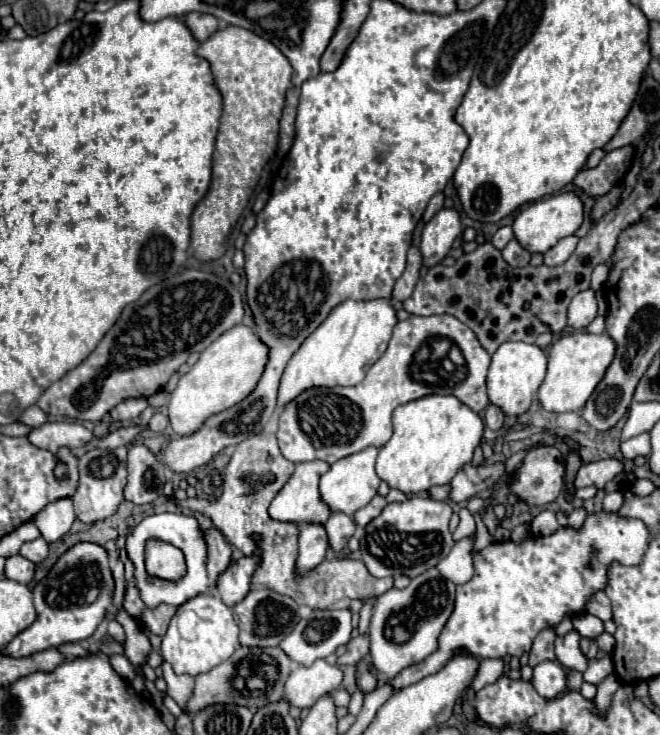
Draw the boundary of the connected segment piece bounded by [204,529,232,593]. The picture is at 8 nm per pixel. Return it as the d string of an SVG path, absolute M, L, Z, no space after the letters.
M218 529L206 531L204 539L208 543L208 577L210 577L208 593L214 593L214 585L220 571L224 571L224 567L228 567L228 563L232 561L232 549Z

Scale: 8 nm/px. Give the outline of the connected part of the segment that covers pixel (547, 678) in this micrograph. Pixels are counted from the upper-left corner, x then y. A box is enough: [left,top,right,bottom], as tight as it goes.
[530,661,566,699]

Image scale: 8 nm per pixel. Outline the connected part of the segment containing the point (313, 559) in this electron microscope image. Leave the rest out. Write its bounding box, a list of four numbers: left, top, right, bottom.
[298,523,328,573]

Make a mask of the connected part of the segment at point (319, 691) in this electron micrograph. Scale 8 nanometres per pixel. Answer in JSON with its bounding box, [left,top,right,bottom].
[286,659,342,709]

